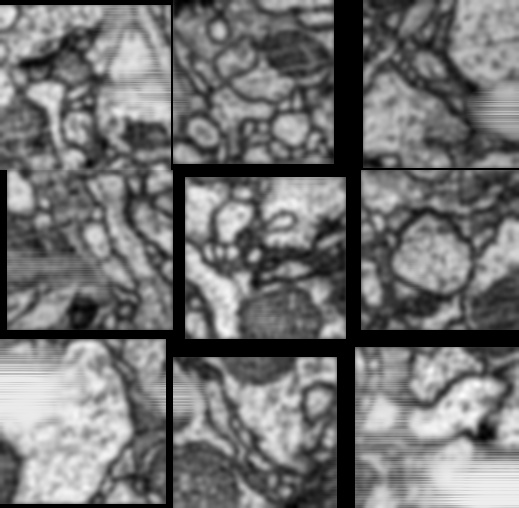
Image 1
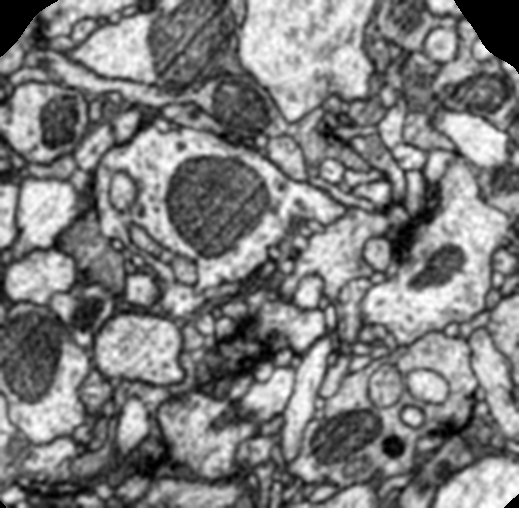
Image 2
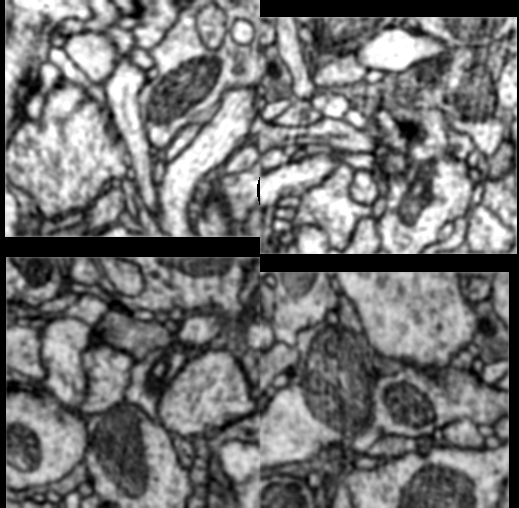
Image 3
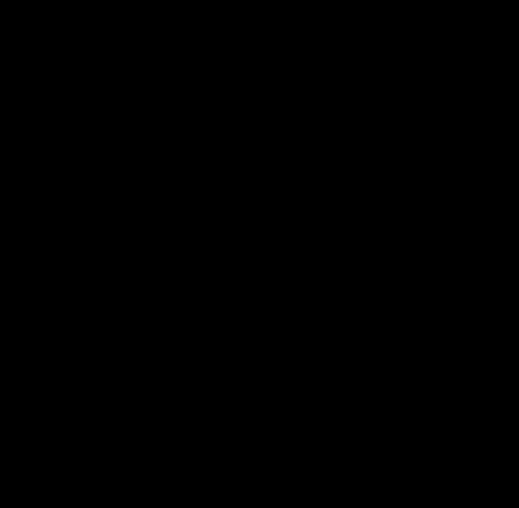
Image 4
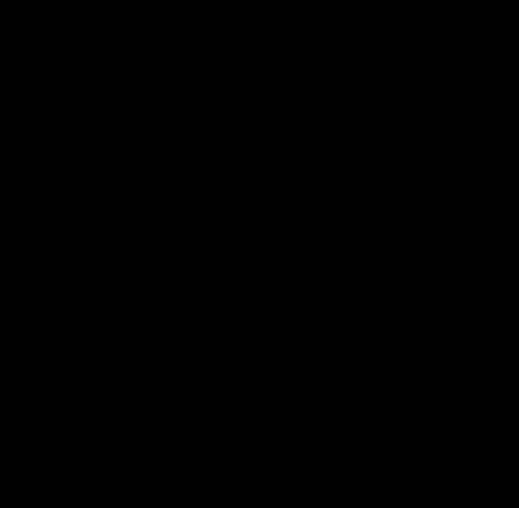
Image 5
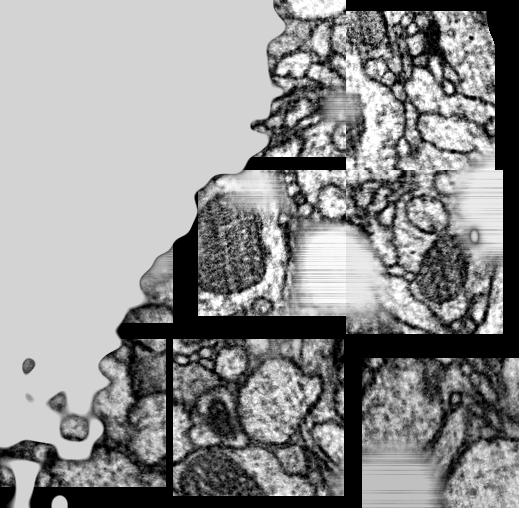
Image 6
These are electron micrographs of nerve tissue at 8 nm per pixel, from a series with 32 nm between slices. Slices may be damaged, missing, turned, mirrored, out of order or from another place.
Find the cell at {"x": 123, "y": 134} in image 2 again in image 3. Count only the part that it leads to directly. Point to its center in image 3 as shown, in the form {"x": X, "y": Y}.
{"x": 340, "y": 506}

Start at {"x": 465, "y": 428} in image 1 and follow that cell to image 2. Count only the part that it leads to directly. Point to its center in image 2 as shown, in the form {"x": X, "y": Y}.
{"x": 45, "y": 208}

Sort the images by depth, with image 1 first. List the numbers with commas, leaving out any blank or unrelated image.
1, 3, 6, 2

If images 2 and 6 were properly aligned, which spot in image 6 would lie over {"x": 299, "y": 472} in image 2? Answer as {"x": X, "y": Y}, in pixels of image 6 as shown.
{"x": 447, "y": 322}

